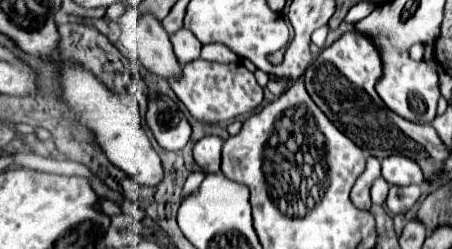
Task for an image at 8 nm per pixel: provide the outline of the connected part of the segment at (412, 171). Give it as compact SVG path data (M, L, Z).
M400 155L382 159L382 177L390 185L412 185L412 183L422 185L424 183L420 167L412 159L400 157Z

